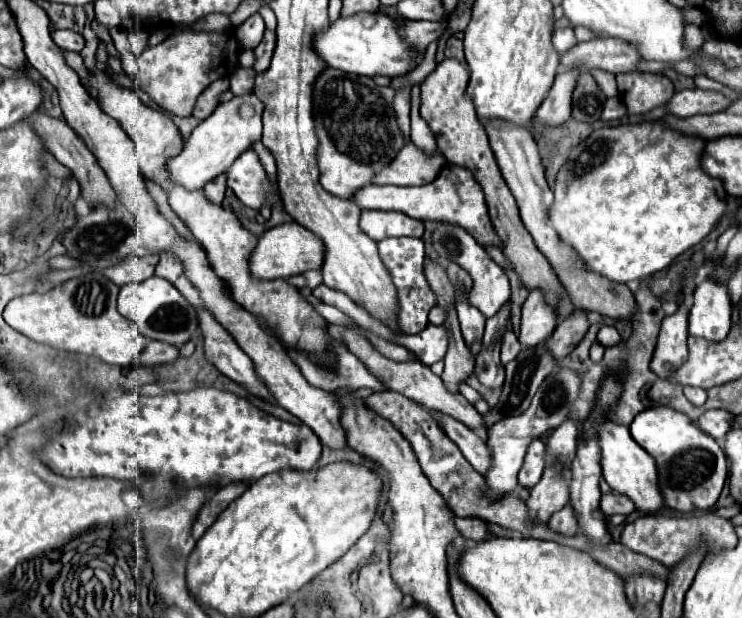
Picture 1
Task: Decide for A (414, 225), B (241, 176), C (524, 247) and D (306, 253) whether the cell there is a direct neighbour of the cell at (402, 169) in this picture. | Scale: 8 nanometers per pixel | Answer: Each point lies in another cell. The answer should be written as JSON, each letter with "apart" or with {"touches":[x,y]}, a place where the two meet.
{"A":"apart","B":"apart","C":{"touches":[442,155]},"D":"apart"}

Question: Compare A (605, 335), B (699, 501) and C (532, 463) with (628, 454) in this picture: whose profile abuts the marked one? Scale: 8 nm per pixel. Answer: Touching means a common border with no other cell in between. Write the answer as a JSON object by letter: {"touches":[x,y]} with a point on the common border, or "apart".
{"A":"apart","B":{"touches":[654,461]},"C":"apart"}

